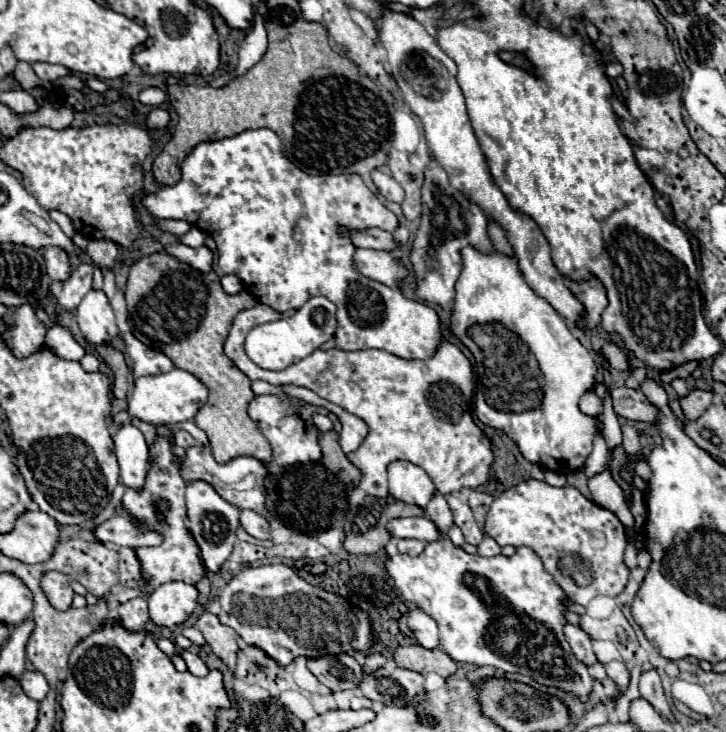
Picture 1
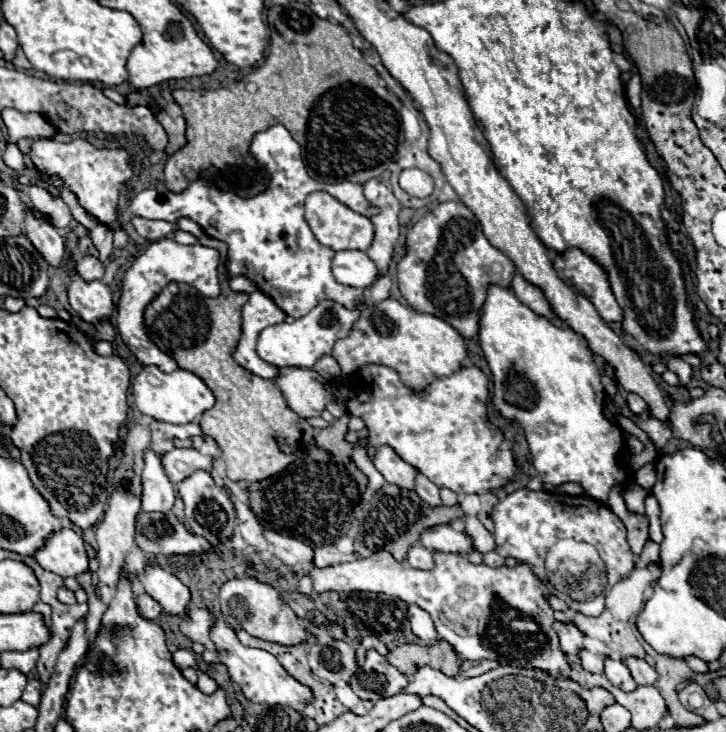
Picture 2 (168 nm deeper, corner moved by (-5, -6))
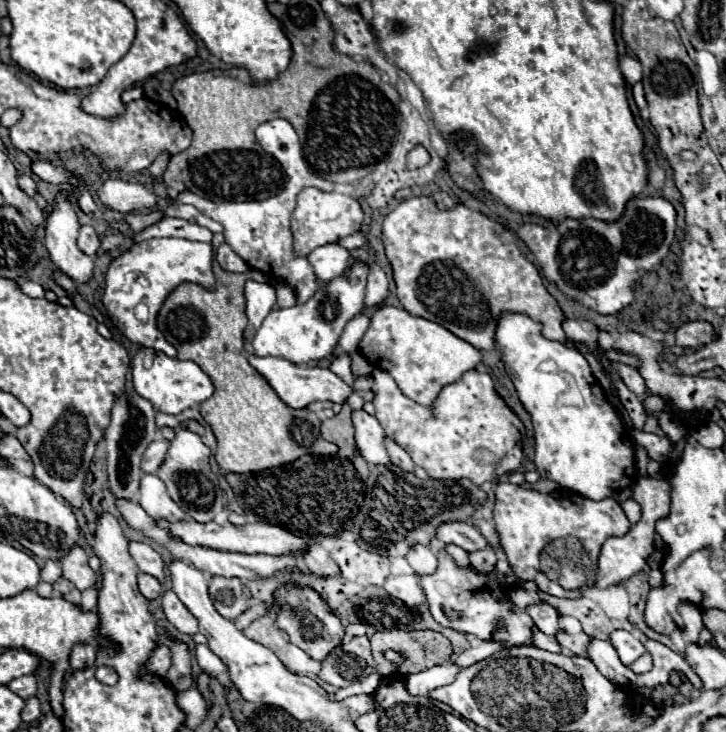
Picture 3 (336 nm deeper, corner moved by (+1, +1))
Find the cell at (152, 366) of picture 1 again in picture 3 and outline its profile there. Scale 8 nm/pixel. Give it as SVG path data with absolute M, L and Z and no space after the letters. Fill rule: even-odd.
M160 237L142 241L128 251L124 251L118 259L114 259L106 271L106 293L104 293L104 307L112 319L112 323L126 335L130 341L152 347L168 357L176 357L176 349L166 341L162 331L156 325L156 315L166 301L166 297L180 285L180 283L198 283L206 289L214 289L214 273L212 273L212 245L188 239L174 239L174 237ZM138 303L144 303L150 311L148 321L140 321L134 315Z

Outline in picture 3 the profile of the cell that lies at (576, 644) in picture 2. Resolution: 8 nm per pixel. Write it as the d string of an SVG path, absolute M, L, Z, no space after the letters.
M534 603L534 605L528 605L524 611L532 617L534 625L538 625L538 629L542 633L556 635L560 631L558 611L552 605L548 605L548 603Z

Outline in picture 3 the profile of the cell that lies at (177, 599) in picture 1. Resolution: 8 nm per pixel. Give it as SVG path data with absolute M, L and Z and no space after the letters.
M130 541L128 549L132 549L132 559L136 561L136 565L142 573L150 573L152 577L158 577L158 581L164 581L162 557L148 543Z

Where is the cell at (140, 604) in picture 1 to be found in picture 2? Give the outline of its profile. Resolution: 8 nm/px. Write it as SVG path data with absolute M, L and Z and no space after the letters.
M146 592L136 598L136 604L138 604L140 616L146 618L146 620L156 620L160 616L160 612L162 612L160 604L156 604L156 600L152 600L152 596L148 596Z

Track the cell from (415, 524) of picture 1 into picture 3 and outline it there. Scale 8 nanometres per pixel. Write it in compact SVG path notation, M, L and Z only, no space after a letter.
M466 521L440 525L436 531L436 537L442 543L454 543L454 545L466 549L468 553L488 547L488 541L482 537L482 533L472 523L466 523Z

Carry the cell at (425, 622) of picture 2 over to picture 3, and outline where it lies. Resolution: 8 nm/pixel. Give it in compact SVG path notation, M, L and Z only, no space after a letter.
M390 575L384 583L384 589L388 595L404 601L406 605L418 605L426 601L416 575Z

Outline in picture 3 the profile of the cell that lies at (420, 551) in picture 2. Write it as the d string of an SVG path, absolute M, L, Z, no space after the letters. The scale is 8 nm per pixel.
M414 545L408 551L406 559L408 559L410 567L414 569L414 573L418 573L418 575L430 575L438 567L438 559L436 559L434 551L430 547L426 547L426 545Z

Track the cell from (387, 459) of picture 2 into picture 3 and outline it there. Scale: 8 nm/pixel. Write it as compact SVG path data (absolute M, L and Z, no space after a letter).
M364 409L352 411L352 423L356 431L356 443L360 453L370 465L388 465L390 459L386 457L386 449L382 449L382 437L386 435L380 427L378 419Z

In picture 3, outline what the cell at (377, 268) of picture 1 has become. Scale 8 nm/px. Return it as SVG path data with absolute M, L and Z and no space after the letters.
M330 243L330 245L316 247L308 255L308 261L314 267L316 279L326 283L326 281L332 281L334 277L340 277L350 267L352 255L348 249L340 247L338 243Z

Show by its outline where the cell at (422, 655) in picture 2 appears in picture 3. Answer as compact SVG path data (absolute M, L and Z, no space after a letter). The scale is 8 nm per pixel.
M384 629L384 631L376 631L370 637L370 645L372 645L372 657L376 661L376 673L386 675L386 673L394 673L394 669L390 669L390 665L386 665L386 659L382 657L382 653L386 649L398 649L400 653L406 653L406 661L398 667L398 673L402 675L410 675L410 673L420 673L424 669L430 669L434 665L442 665L450 659L452 655L452 643L436 631L400 631L400 629Z

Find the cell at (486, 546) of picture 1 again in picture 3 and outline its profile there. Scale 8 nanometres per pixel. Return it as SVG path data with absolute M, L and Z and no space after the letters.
M482 549L482 551L474 551L470 553L470 565L474 565L478 571L482 573L492 573L496 567L496 553L494 549Z

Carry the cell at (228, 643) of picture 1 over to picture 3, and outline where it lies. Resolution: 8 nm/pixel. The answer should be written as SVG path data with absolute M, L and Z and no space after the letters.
M168 589L162 595L162 609L166 619L182 633L188 635L196 635L198 633L198 621L194 621L194 615L184 607L184 603L176 597L176 593L172 589Z

